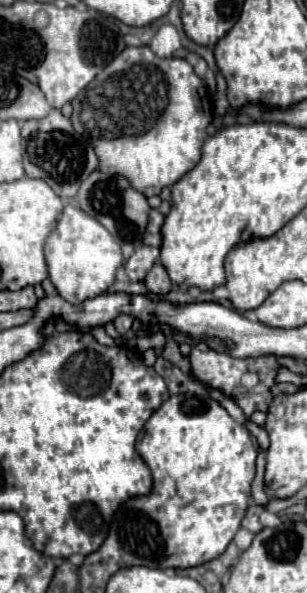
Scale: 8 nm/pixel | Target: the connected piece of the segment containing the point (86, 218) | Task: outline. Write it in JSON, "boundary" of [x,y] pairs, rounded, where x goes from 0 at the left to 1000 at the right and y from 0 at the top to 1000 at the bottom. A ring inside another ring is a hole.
{"boundary":[[[244,344],[205,351],[179,388],[153,398],[147,438],[173,482],[225,513],[270,513],[277,506],[349,492],[375,472],[375,459],[401,445],[394,418],[381,405],[368,405],[362,391],[303,371],[303,364],[264,358]]]}

